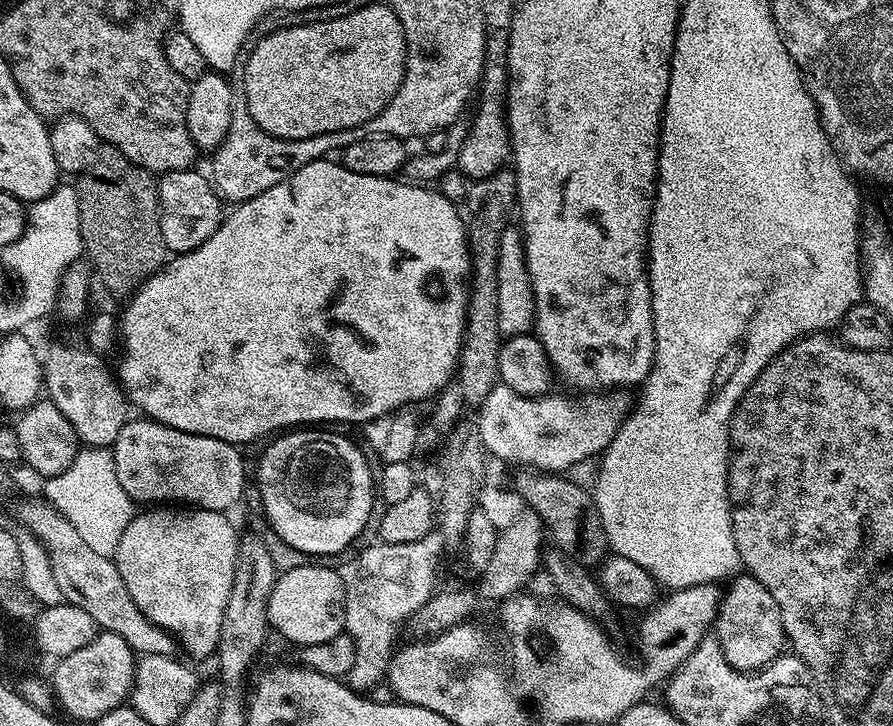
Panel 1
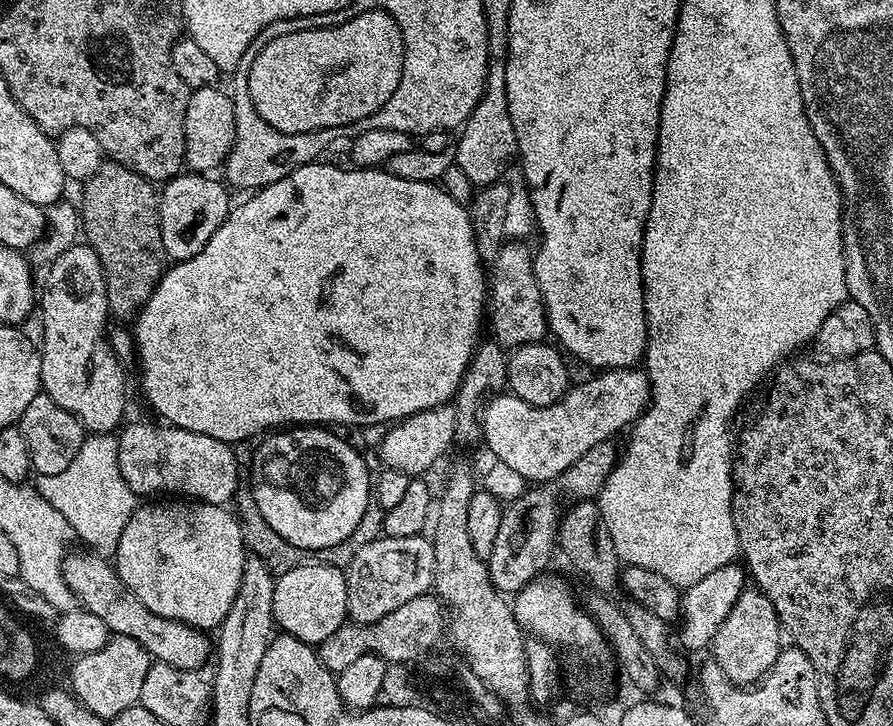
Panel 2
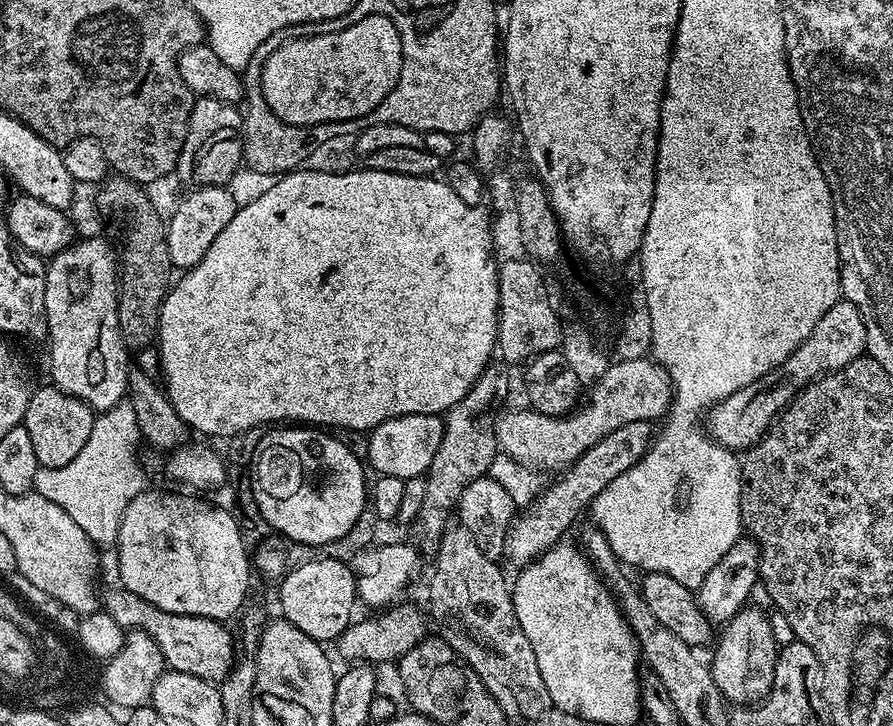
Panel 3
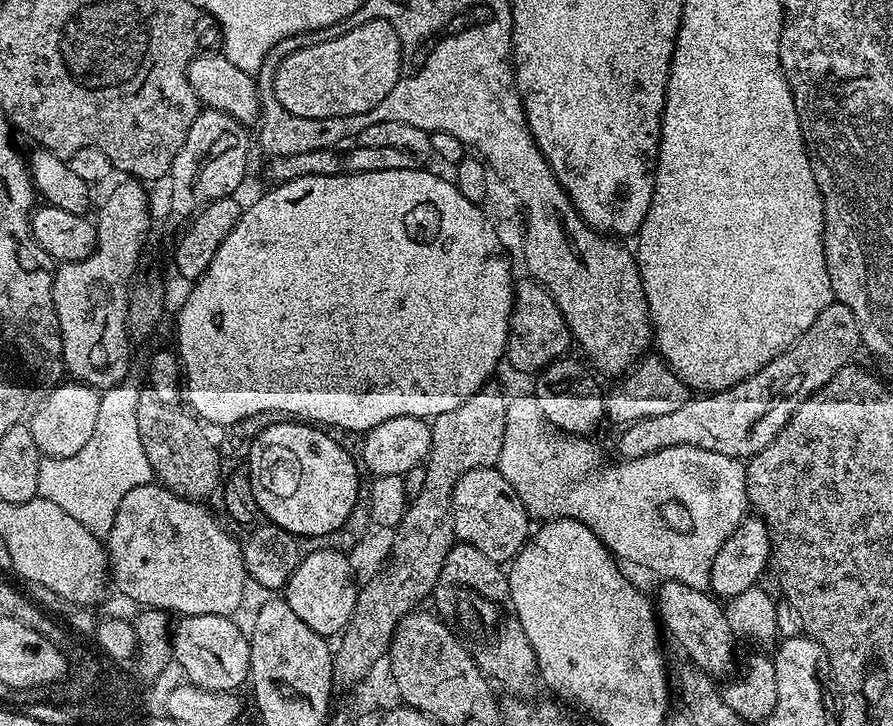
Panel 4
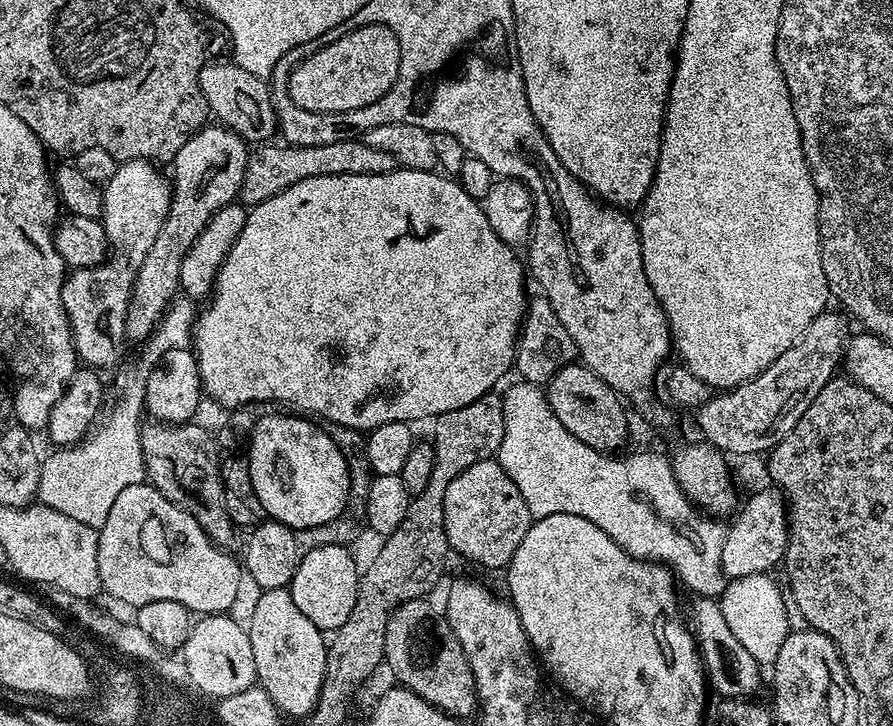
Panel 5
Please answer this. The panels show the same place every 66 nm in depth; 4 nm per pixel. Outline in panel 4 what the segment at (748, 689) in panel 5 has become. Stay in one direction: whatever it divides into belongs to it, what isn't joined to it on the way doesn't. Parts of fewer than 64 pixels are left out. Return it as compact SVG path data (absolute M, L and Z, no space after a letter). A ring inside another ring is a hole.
M664 580L661 585L656 596L654 592L654 607L658 613L659 623L666 629L667 635L669 632L680 643L681 650L692 659L689 661L695 667L701 668L713 678L731 677L738 668L738 637L732 632L727 621L725 605L703 588L686 586L683 582L673 580Z

